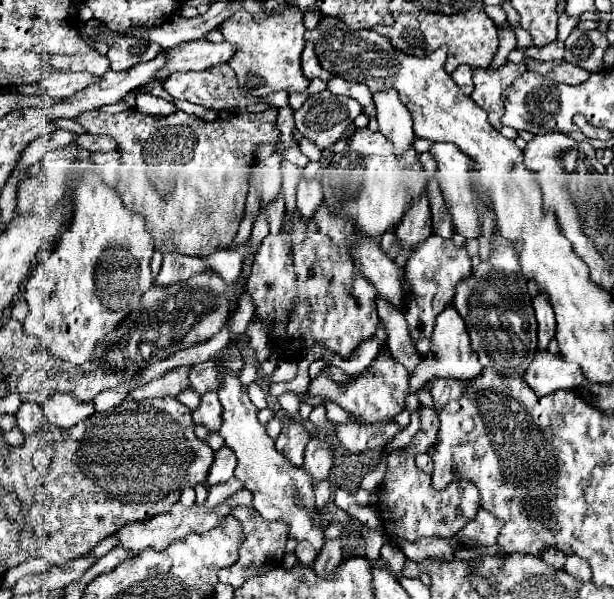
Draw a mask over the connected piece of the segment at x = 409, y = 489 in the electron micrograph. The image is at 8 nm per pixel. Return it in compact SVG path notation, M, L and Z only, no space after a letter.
M420 406L420 430L412 438L406 450L396 450L386 458L386 474L382 484L378 486L378 516L386 536L392 540L406 540L416 542L420 538L438 536L438 538L454 538L456 526L468 524L474 518L474 512L480 508L478 488L468 480L450 482L444 490L434 490L432 480L424 474L416 464L414 458L420 452L428 452L428 444L436 442L440 428L440 420L436 410Z

